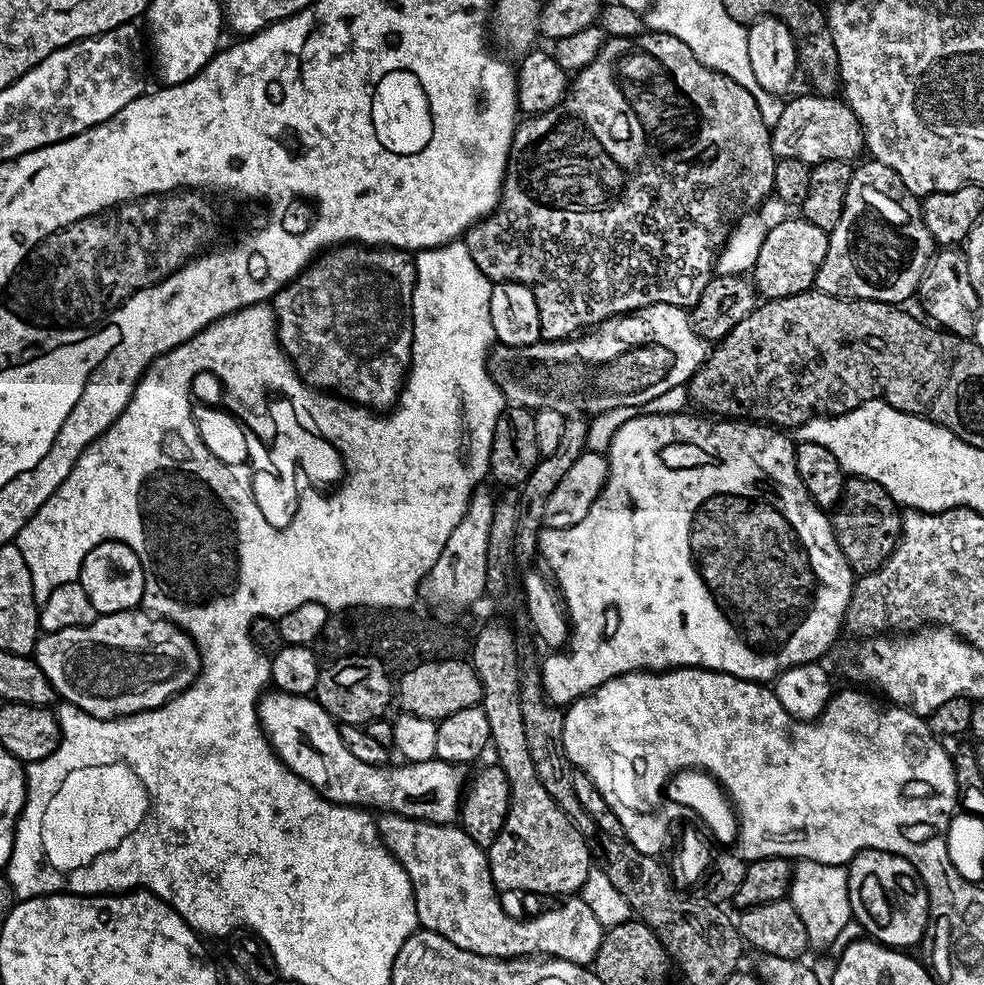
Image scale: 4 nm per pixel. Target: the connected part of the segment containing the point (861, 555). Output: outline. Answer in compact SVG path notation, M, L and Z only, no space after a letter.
M849 475L844 481L844 493L838 507L831 513L832 529L838 546L853 573L873 572L886 562L886 558L896 548L900 534L901 513L892 495L878 482L866 480L863 476Z

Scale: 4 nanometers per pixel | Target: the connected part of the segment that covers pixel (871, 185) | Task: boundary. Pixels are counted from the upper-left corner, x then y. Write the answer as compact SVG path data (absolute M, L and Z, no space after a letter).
M868 158L861 168L857 167L850 178L850 186L846 190L846 202L842 206L842 218L838 218L838 226L834 226L834 230L828 237L828 249L826 250L826 258L822 262L822 266L816 271L815 291L825 292L831 296L841 296L847 300L873 300L874 302L886 302L897 306L903 305L903 300L908 300L917 295L920 287L920 279L924 277L924 270L928 263L931 262L934 253L937 251L938 245L936 239L930 234L930 230L926 230L926 224L920 213L921 201L910 190L906 190L906 186L902 182L902 178L898 178L898 174L894 174L894 170L890 170L890 166L886 166L882 162Z

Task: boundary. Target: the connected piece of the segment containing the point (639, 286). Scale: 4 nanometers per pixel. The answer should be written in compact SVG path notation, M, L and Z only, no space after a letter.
M648 30L638 36L614 36L604 41L600 52L589 65L571 77L566 99L561 101L559 107L553 108L550 112L529 115L517 123L516 132L512 135L512 148L508 151L508 168L504 171L504 184L500 188L500 202L497 204L495 212L484 217L483 220L479 220L477 224L473 224L464 233L462 243L470 250L470 258L474 258L478 270L482 270L482 274L486 274L488 280L496 284L525 284L532 291L534 302L538 302L540 334L545 340L569 339L581 330L588 330L601 324L611 316L623 316L625 312L637 312L639 308L645 308L651 304L673 304L679 308L690 310L698 302L698 298L702 298L702 290L706 290L706 286L711 282L714 275L714 261L718 255L717 249L715 247L712 249L712 232L704 224L716 224L721 220L722 223L731 225L733 222L739 221L745 214L756 210L752 208L758 207L767 196L771 197L774 186L774 166L777 159L778 157L772 153L772 133L766 126L766 122L762 122L762 113L758 111L754 94L750 94L750 90L746 90L746 86L738 86L738 82L726 78L720 72L710 70L702 62L698 62L698 58L694 58L694 54L690 50L690 46L686 46L686 42L678 42L678 38L665 32Z

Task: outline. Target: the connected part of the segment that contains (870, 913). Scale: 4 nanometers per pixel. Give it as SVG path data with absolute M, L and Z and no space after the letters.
M865 848L857 852L854 859L846 865L848 874L849 900L852 907L851 919L865 928L871 939L887 944L889 948L897 950L911 949L911 944L916 944L920 939L925 939L928 931L928 891L924 888L919 876L916 875L914 866L906 858L898 854L890 854L882 850Z

